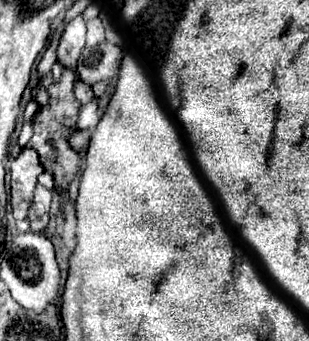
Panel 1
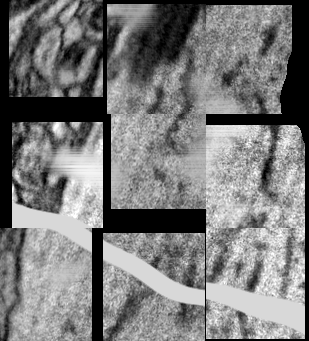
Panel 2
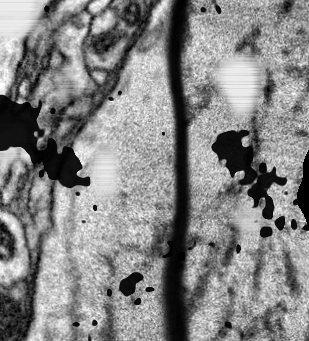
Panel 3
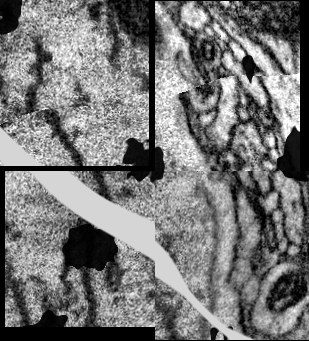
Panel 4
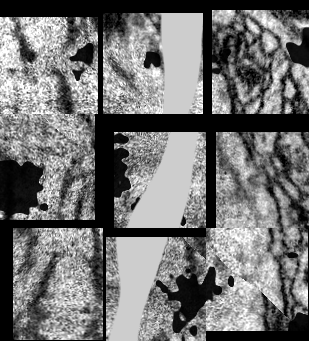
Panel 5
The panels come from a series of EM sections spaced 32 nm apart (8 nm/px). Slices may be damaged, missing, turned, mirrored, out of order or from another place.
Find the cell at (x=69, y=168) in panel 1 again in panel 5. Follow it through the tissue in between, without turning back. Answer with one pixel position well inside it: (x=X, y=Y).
(x=291, y=149)

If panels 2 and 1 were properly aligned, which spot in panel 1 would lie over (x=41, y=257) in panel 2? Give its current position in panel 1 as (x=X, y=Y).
(x=97, y=210)

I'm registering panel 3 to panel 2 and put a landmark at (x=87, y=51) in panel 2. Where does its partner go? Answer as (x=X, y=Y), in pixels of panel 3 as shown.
(x=116, y=43)

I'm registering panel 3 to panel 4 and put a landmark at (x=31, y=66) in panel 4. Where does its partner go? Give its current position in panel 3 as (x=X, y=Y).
(x=259, y=49)

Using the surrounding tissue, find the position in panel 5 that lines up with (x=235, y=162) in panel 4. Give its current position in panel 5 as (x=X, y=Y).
(x=280, y=164)

